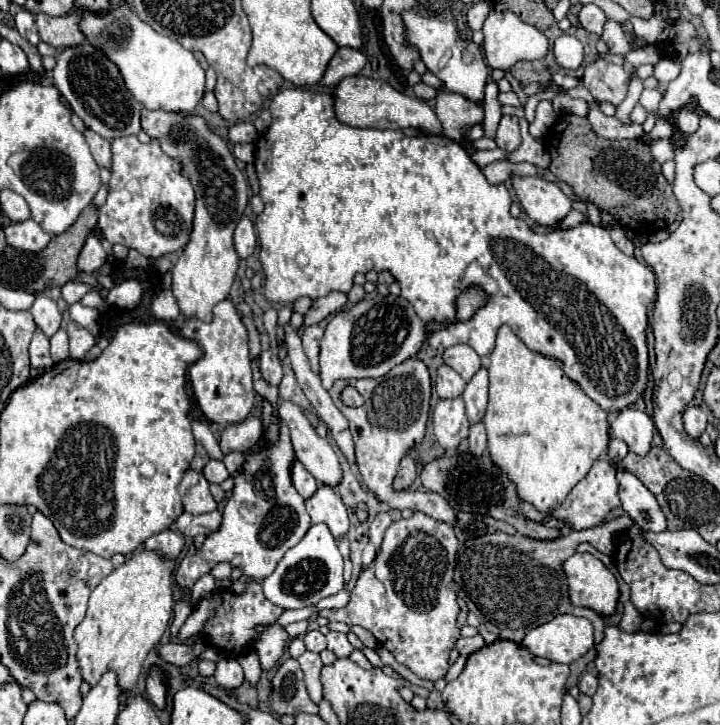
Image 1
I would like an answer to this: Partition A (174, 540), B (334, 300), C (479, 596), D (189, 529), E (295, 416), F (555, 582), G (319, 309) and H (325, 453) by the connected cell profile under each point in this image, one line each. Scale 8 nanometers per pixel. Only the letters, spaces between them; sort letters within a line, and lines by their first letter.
A
B G
C F
D
E H

